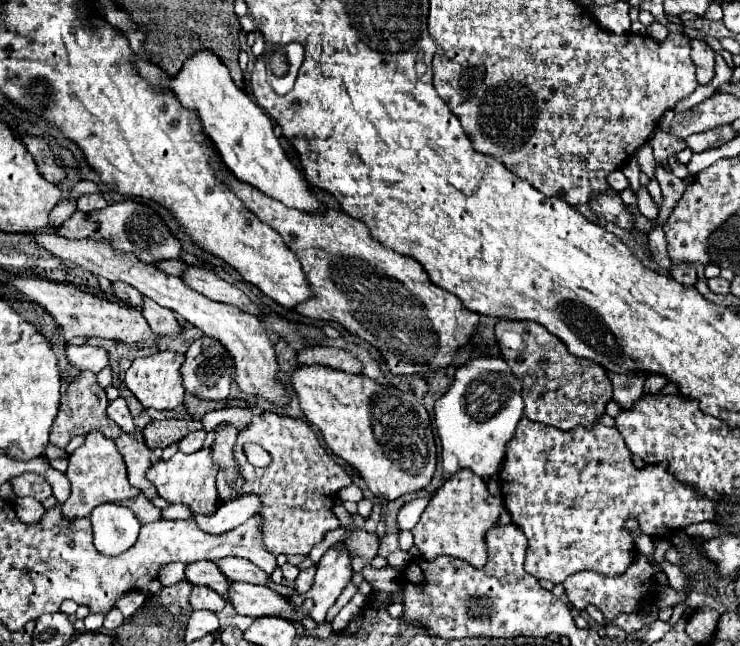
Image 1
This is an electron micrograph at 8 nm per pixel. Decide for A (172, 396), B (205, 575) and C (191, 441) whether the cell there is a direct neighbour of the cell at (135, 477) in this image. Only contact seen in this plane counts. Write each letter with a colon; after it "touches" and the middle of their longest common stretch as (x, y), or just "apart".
A: apart
B: apart
C: apart

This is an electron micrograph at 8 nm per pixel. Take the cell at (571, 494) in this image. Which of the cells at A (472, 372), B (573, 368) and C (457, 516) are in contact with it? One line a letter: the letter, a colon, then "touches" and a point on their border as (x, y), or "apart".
A: touches (506, 444)
B: touches (558, 427)
C: touches (502, 500)

